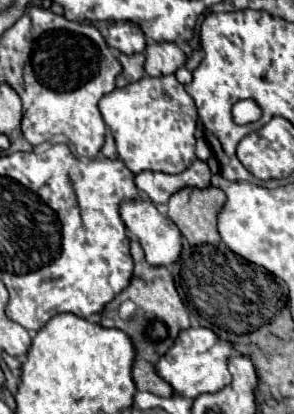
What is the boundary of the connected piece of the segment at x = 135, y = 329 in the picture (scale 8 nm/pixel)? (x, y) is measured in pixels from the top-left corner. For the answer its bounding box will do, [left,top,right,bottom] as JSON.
[101,240,189,398]

